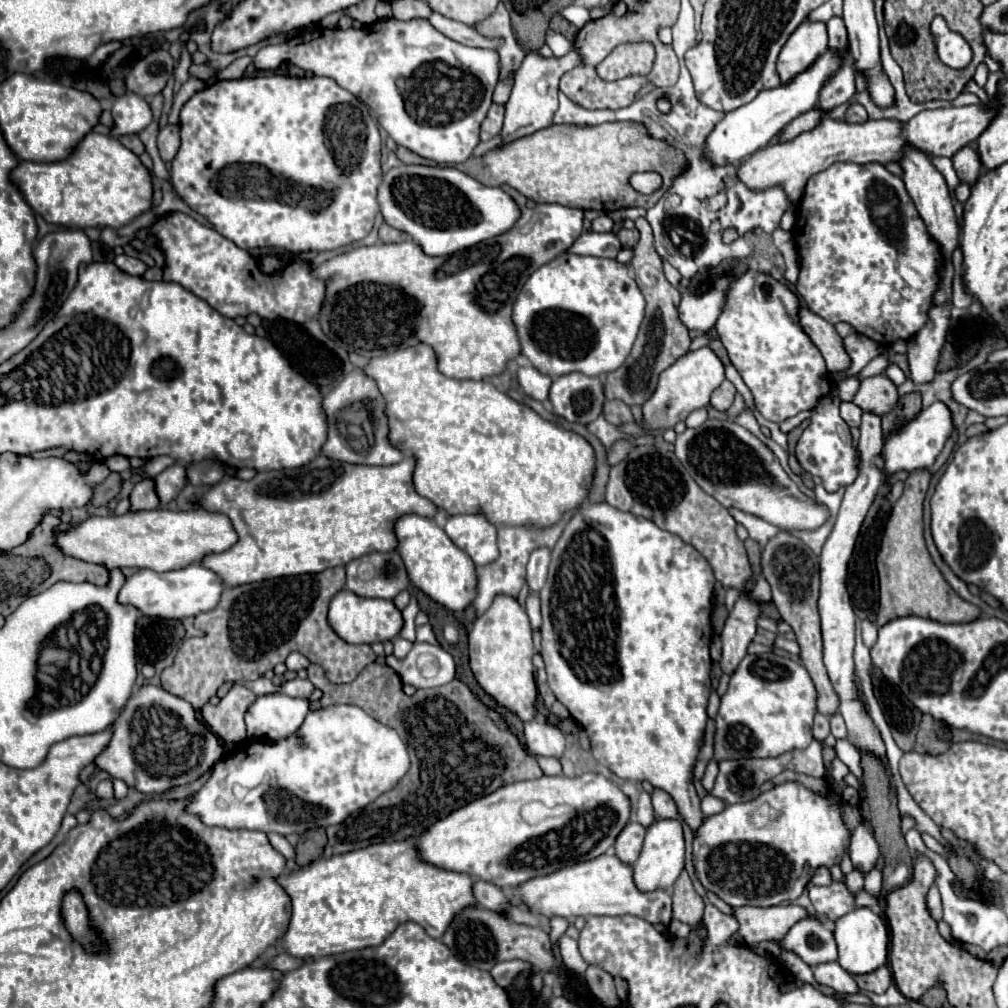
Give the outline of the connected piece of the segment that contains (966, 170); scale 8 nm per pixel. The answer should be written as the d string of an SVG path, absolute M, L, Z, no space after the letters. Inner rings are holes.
M970 146L960 148L960 150L952 156L952 162L954 162L954 170L958 172L960 182L974 184L976 178L980 176L980 172L982 172L982 166L980 166L980 162L978 162L978 154L976 154Z

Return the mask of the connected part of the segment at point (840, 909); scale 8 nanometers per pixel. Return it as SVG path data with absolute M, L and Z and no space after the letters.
M844 878L840 882L832 880L828 886L810 884L808 892L816 914L826 916L832 922L856 908L856 892L846 886Z

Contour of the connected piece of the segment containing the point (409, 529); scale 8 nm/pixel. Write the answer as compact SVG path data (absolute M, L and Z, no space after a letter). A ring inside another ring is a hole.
M404 514L394 522L394 534L398 538L396 552L402 556L406 564L406 572L410 580L432 600L446 606L448 610L464 610L476 594L476 576L474 564L468 554L452 544L446 532L430 518L418 514Z

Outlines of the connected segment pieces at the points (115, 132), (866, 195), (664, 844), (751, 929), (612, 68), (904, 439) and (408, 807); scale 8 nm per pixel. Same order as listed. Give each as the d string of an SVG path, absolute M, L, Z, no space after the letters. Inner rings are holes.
M128 92L116 98L112 106L112 120L114 120L114 126L110 134L114 138L120 138L126 134L142 132L150 124L152 112L150 112L150 106L138 94Z
M834 162L830 168L814 174L804 190L804 196L798 204L798 214L796 214L796 222L792 228L792 238L796 242L798 248L798 256L800 256L800 278L796 284L796 290L800 294L800 298L806 302L806 306L822 316L826 322L836 324L836 322L848 322L854 326L856 332L880 342L880 346L888 346L890 342L898 340L898 338L912 338L926 322L926 310L932 306L932 294L938 288L938 266L942 264L942 254L938 244L934 244L934 240L930 240L926 226L922 224L922 218L918 216L914 202L910 200L906 188L902 188L902 178L890 174L882 164L852 164L852 162Z
M658 820L654 822L648 832L642 846L642 852L638 860L632 864L634 872L634 884L640 892L654 892L658 888L670 890L680 876L684 866L684 834L678 820Z
M778 904L770 908L734 908L734 916L740 922L738 934L746 940L746 944L756 944L782 940L782 936L786 936L798 920L808 918L808 912L798 904Z
M650 42L620 44L602 62L598 76L602 80L618 80L630 74L646 74L654 62L654 46Z
M934 402L932 406L924 408L914 420L910 420L910 424L904 424L902 428L898 428L898 432L890 432L890 436L886 436L884 446L882 446L882 472L884 474L896 474L896 472L912 472L918 468L930 468L936 460L936 456L942 452L948 436L952 430L952 418L950 418L950 410L942 404L942 402Z
M378 662L368 664L364 672L358 674L358 680L350 684L330 684L324 678L324 670L310 664L308 680L322 690L322 698L312 702L310 710L334 704L354 704L362 708L366 714L374 716L374 720L398 732L412 762L410 770L396 788L378 796L378 800L366 808L352 812L342 824L328 828L328 846L324 850L326 856L378 842L414 838L452 810L466 806L468 802L482 798L504 784L542 776L536 760L522 750L518 738L510 730L496 728L486 714L486 706L480 704L460 680L406 696L400 688L400 676L390 666Z

